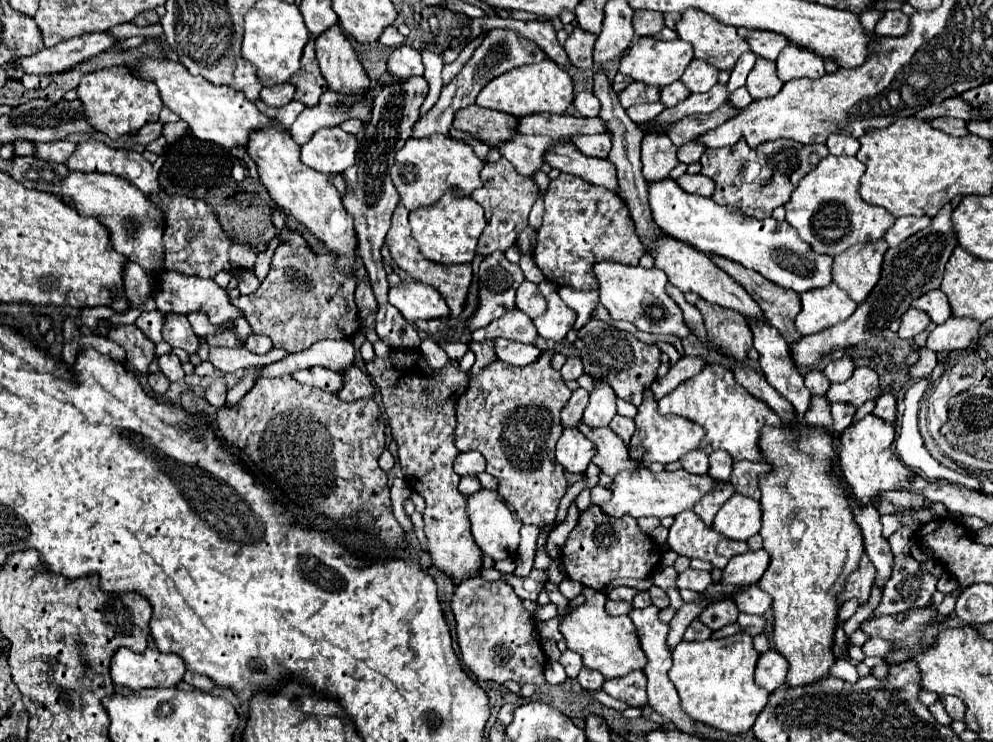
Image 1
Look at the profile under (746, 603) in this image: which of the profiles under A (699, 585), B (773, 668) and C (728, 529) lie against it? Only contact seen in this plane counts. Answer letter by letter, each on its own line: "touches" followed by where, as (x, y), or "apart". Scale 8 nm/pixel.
A: apart
B: apart
C: apart

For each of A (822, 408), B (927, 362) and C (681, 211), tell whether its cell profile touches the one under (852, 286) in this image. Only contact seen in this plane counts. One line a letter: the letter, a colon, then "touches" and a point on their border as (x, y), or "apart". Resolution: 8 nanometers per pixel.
A: apart
B: apart
C: touches (831, 270)

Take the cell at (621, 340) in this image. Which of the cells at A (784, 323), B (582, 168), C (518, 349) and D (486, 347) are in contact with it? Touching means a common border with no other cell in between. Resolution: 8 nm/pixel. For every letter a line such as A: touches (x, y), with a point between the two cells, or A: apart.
A: apart
B: apart
C: apart
D: apart

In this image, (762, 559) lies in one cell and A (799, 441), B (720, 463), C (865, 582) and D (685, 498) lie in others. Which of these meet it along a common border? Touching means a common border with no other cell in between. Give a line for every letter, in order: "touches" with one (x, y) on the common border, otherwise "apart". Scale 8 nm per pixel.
A: touches (767, 565)
B: apart
C: apart
D: apart

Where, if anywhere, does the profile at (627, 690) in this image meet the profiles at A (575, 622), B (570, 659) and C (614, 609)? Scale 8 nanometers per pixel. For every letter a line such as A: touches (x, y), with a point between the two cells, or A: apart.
A: touches (625, 675)
B: apart
C: apart

